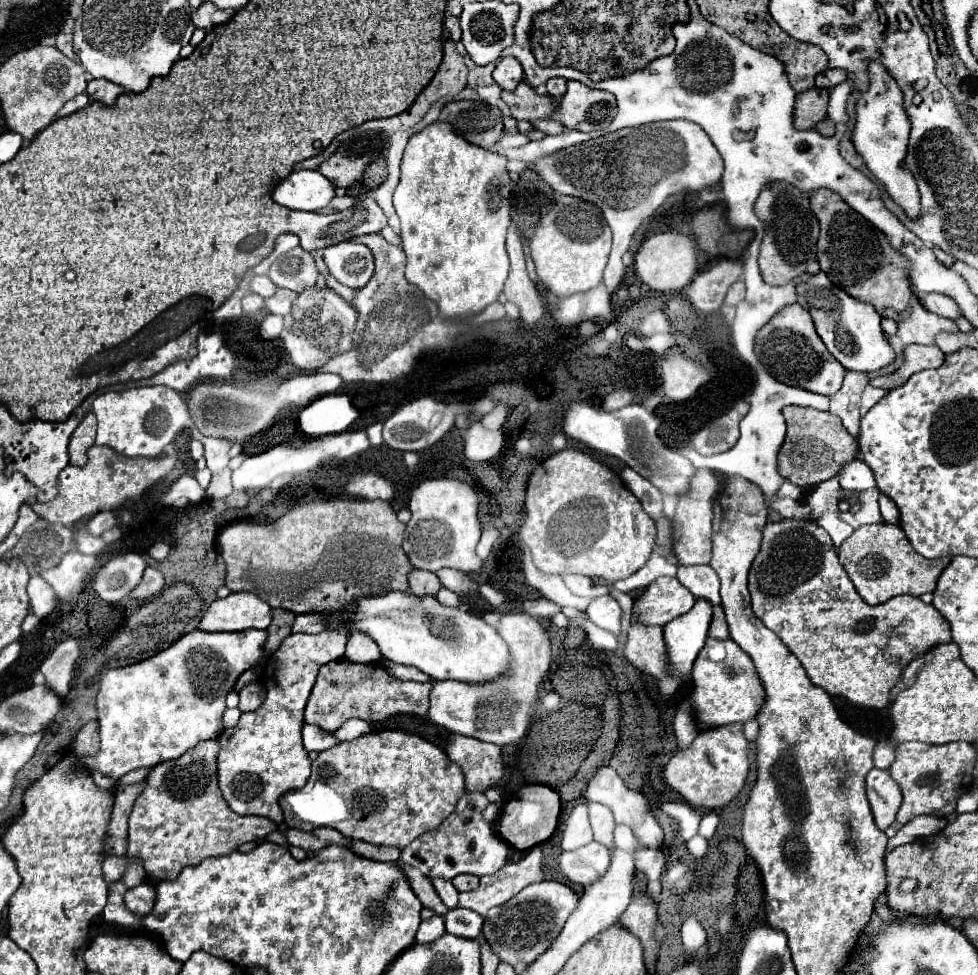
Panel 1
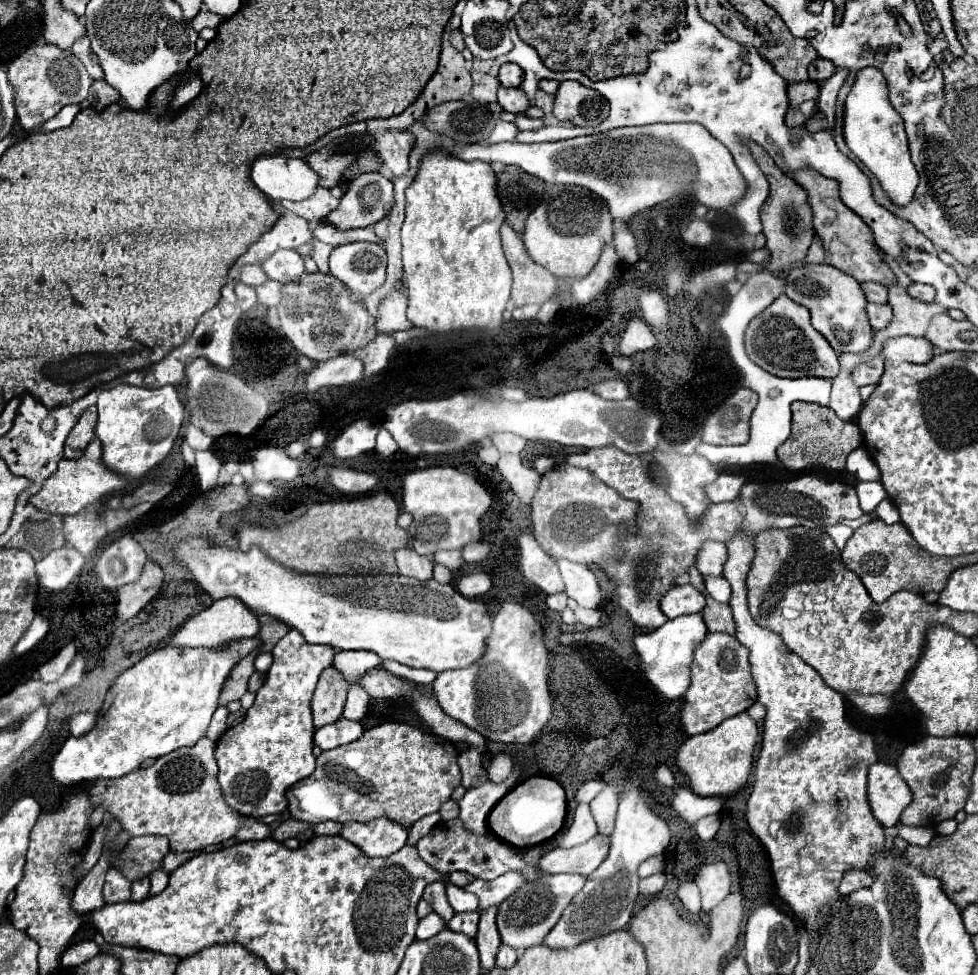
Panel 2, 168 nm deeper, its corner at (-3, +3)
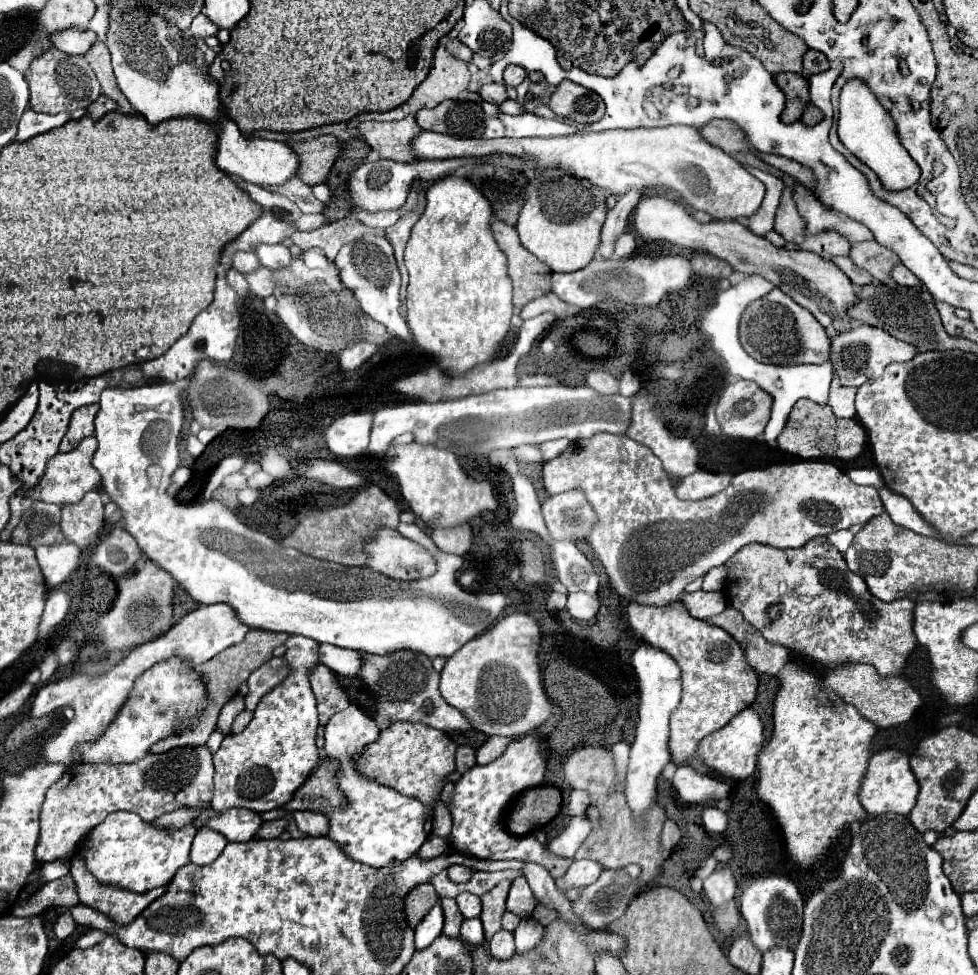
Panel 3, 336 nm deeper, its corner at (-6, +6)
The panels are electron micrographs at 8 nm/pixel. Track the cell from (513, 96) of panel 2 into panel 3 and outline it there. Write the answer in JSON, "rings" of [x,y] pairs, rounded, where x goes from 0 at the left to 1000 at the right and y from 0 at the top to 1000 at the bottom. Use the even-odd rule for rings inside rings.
{"rings":[[[497,86],[491,90],[491,101],[501,107],[513,107],[517,103],[517,90],[513,86]]]}

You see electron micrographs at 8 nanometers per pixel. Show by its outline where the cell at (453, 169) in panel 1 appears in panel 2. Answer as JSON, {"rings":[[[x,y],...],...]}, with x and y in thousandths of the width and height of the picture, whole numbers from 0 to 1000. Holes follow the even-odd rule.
{"rings":[[[443,153],[430,161],[428,175],[414,196],[414,227],[410,235],[412,278],[418,301],[416,325],[424,335],[441,339],[500,339],[512,333],[512,321],[516,319],[522,301],[522,276],[510,245],[516,218],[510,208],[506,184],[508,179],[502,167],[471,165],[465,163],[465,159],[457,159],[453,153]]]}

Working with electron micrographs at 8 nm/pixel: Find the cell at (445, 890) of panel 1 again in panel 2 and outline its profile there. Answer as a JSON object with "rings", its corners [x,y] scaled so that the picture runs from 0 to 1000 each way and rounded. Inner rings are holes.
{"rings":[[[457,906],[457,922],[465,934],[486,934],[488,932],[488,920],[461,906]]]}

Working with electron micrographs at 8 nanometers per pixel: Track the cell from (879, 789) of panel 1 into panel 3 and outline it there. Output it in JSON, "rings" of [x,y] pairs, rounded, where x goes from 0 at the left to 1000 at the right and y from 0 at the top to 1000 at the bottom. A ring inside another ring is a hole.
{"rings":[[[908,767],[908,769],[896,771],[888,779],[888,790],[885,790],[885,794],[883,794],[881,802],[879,802],[877,816],[879,816],[879,825],[890,835],[914,833],[914,835],[926,837],[937,825],[939,810],[941,810],[941,806],[937,802],[937,796],[935,796],[933,788],[930,788],[930,775],[920,771],[920,769]]]}

